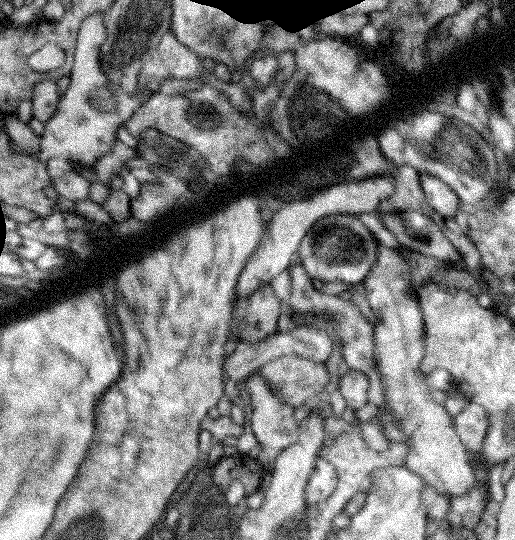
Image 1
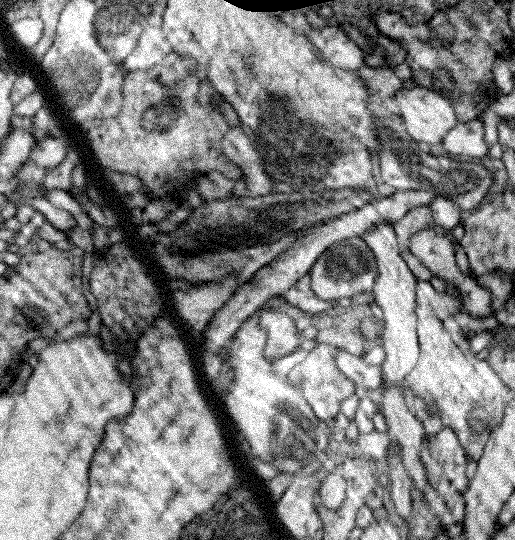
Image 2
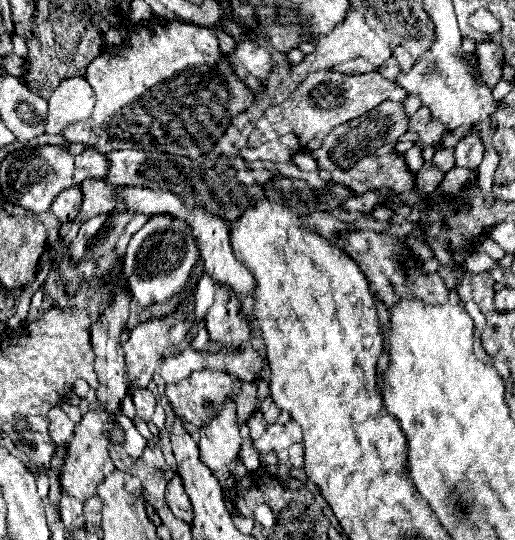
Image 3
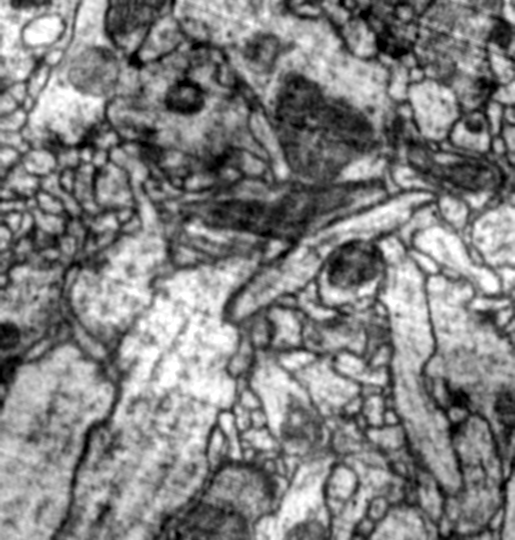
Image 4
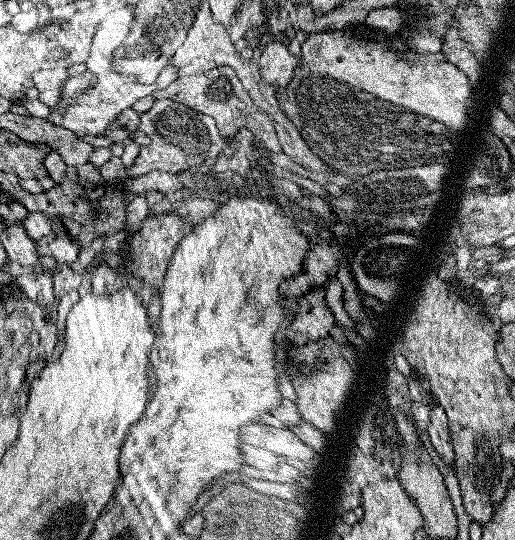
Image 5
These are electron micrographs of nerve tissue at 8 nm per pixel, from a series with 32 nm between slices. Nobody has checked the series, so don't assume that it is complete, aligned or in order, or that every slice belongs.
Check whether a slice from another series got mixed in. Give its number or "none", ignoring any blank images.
none

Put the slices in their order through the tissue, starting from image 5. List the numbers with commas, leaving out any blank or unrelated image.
5, 3, 1, 4, 2

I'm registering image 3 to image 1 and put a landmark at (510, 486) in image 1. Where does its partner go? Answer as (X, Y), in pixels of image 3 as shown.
(29, 479)

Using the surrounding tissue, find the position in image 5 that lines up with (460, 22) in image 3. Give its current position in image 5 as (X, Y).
(86, 52)

